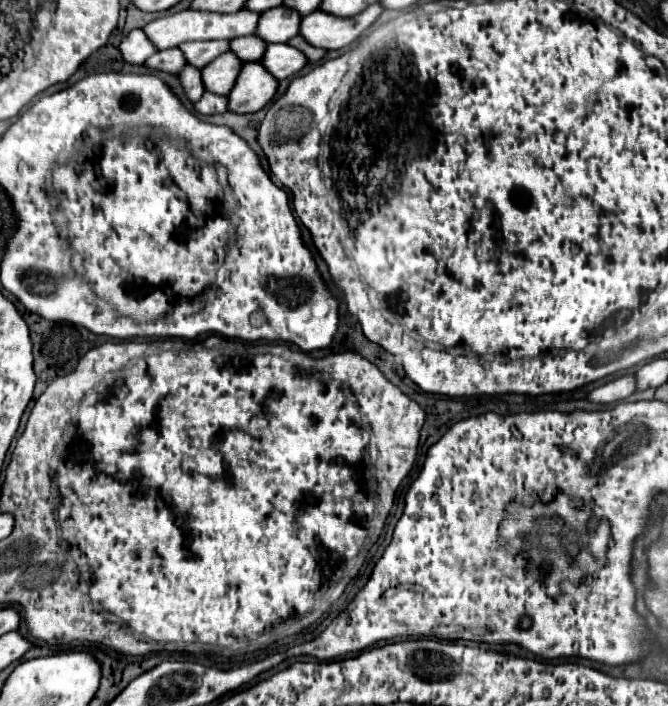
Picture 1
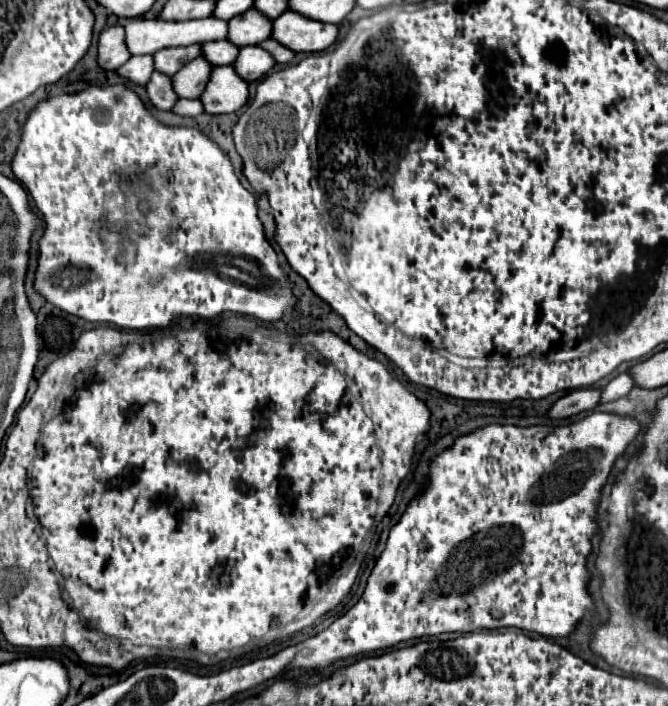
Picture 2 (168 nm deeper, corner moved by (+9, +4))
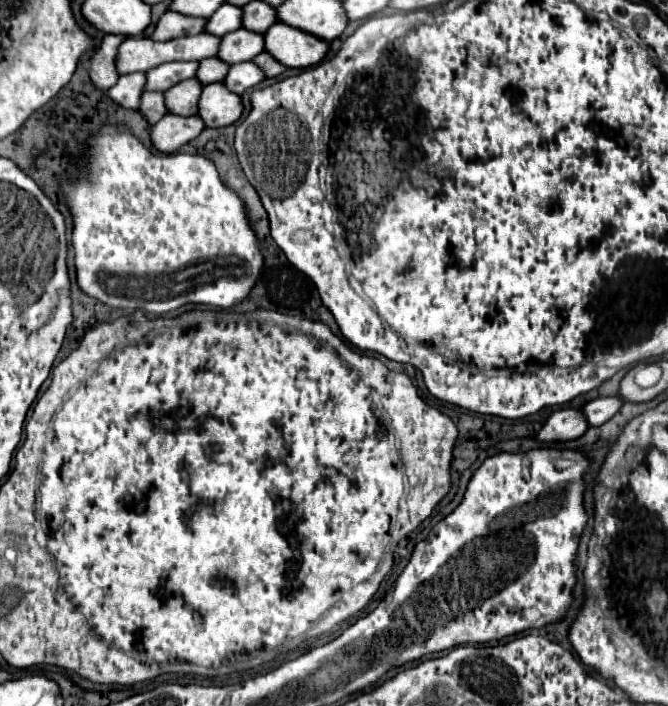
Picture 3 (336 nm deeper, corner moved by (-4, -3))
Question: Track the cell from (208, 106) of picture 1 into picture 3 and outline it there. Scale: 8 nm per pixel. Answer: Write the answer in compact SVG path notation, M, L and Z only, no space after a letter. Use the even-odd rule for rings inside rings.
M166 115L162 121L158 121L152 127L152 143L158 151L168 151L174 153L178 151L184 143L196 139L202 129L204 121L200 115L190 115L190 117L180 117L180 115Z

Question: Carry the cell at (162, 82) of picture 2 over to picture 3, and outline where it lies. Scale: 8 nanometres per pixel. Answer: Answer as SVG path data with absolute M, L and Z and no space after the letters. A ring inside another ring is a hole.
M148 91L142 95L142 105L140 105L140 111L146 115L146 119L154 125L158 123L164 115L168 115L168 107L166 107L166 101L164 101L164 93L160 91Z

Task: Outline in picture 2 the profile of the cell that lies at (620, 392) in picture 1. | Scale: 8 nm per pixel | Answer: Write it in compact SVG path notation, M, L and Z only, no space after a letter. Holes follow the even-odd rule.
M583 388L583 390L571 390L565 396L561 396L547 412L551 420L565 420L569 416L575 416L579 412L593 410L599 404L601 390Z

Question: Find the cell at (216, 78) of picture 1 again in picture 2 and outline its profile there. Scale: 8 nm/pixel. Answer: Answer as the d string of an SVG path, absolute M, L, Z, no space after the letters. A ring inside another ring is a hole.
M201 56L195 58L193 62L187 62L177 74L171 76L177 96L179 98L199 98L209 80L209 72L211 72L211 66Z

